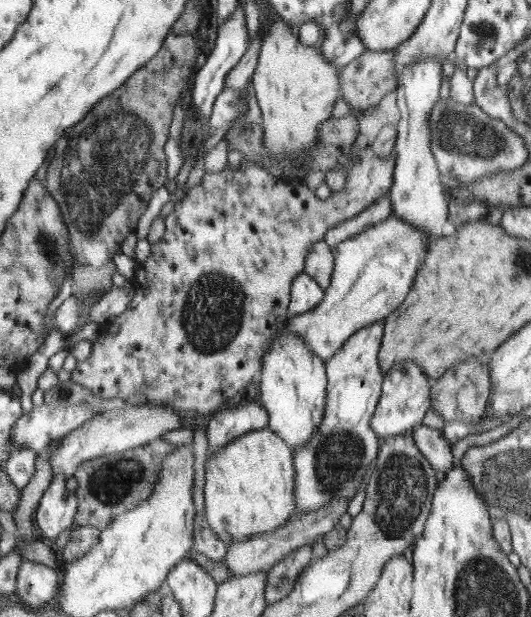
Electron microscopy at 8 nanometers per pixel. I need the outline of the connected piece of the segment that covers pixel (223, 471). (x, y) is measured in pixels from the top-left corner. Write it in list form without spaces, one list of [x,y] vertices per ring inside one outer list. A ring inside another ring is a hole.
[[[271,428],[235,437],[210,455],[204,465],[206,521],[225,545],[277,530],[294,516],[295,476],[298,475],[294,453]]]

